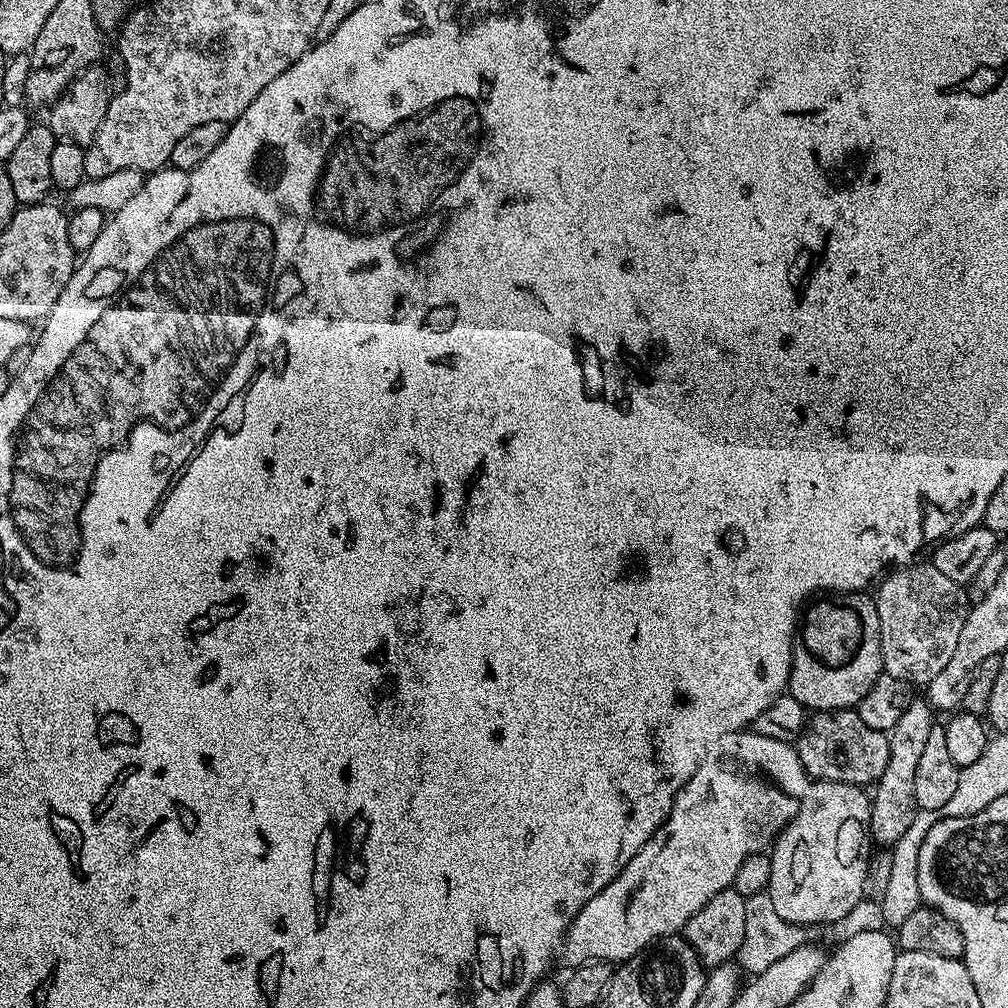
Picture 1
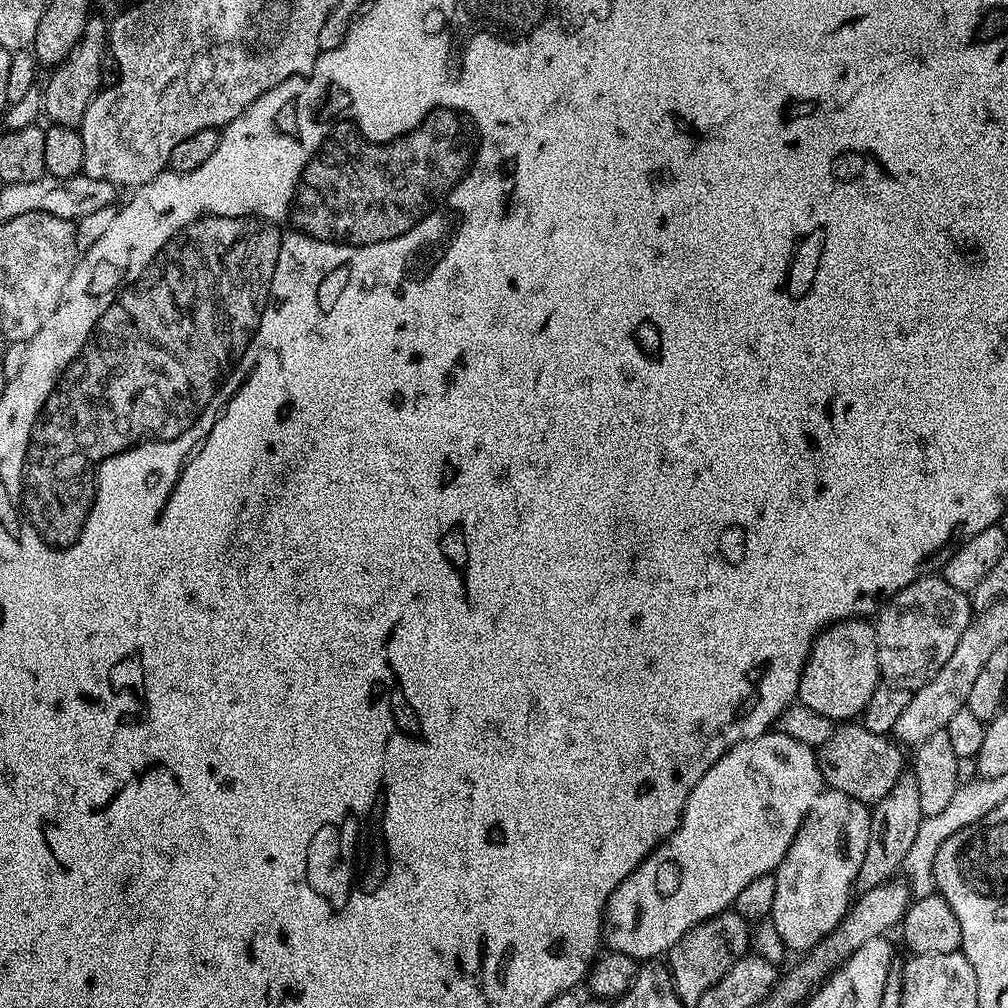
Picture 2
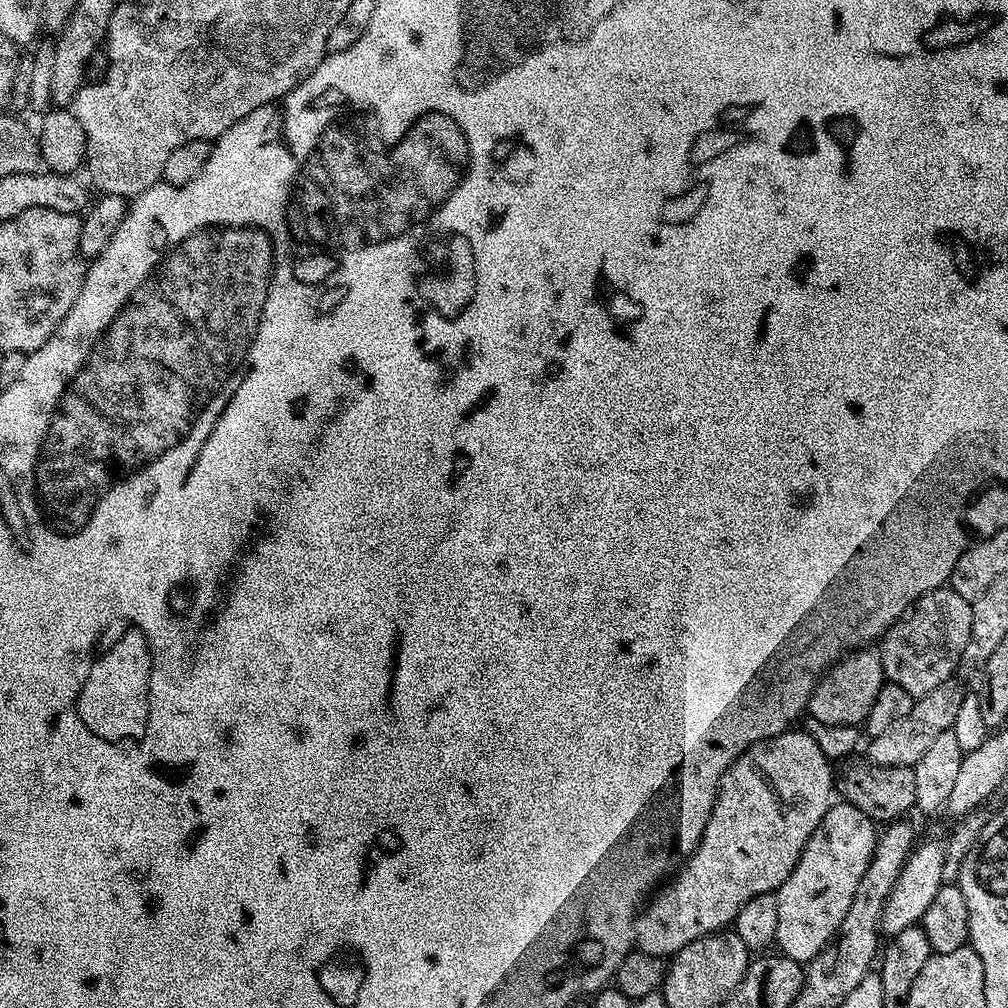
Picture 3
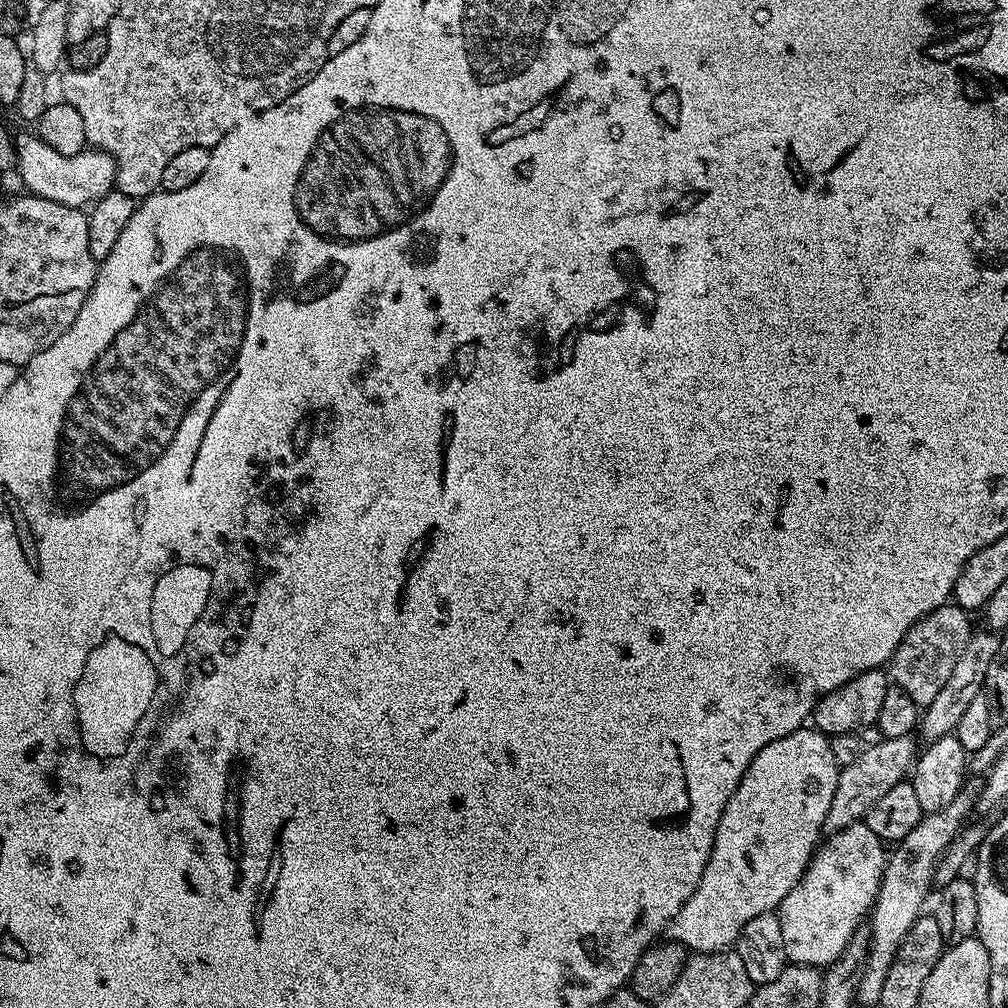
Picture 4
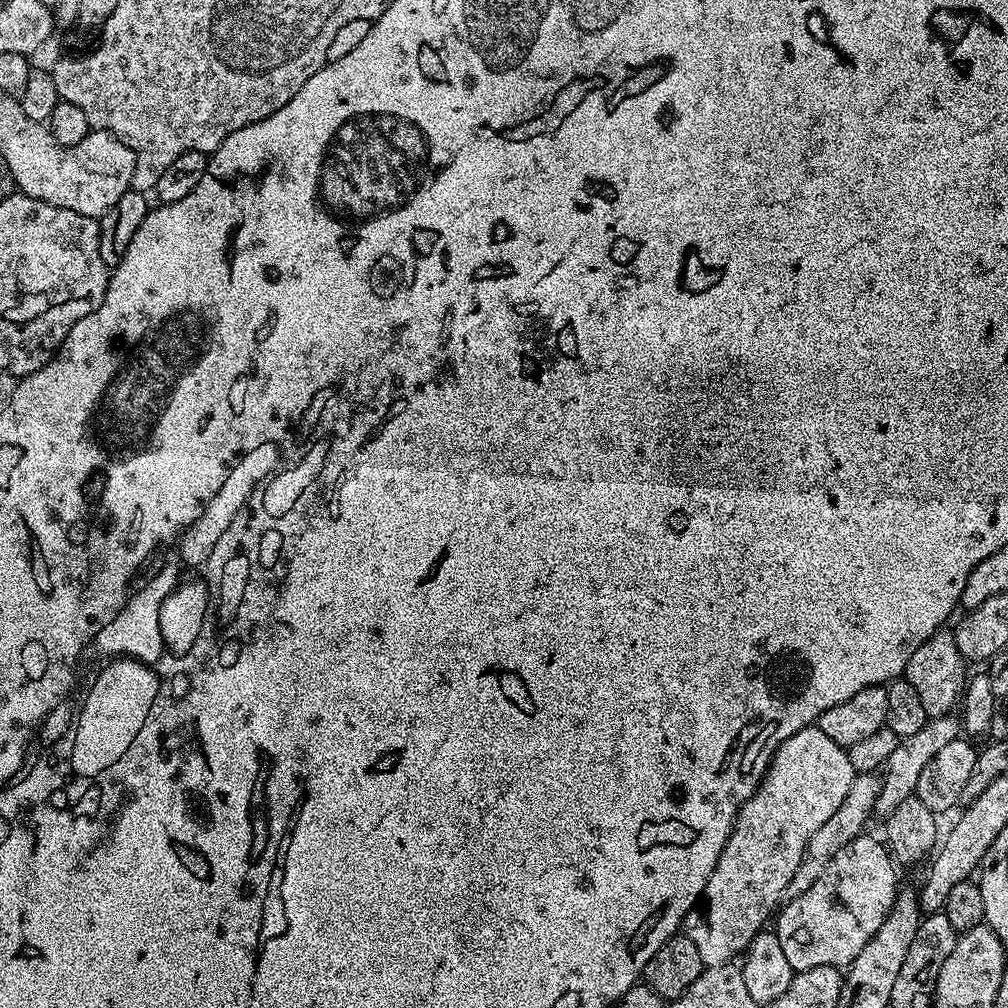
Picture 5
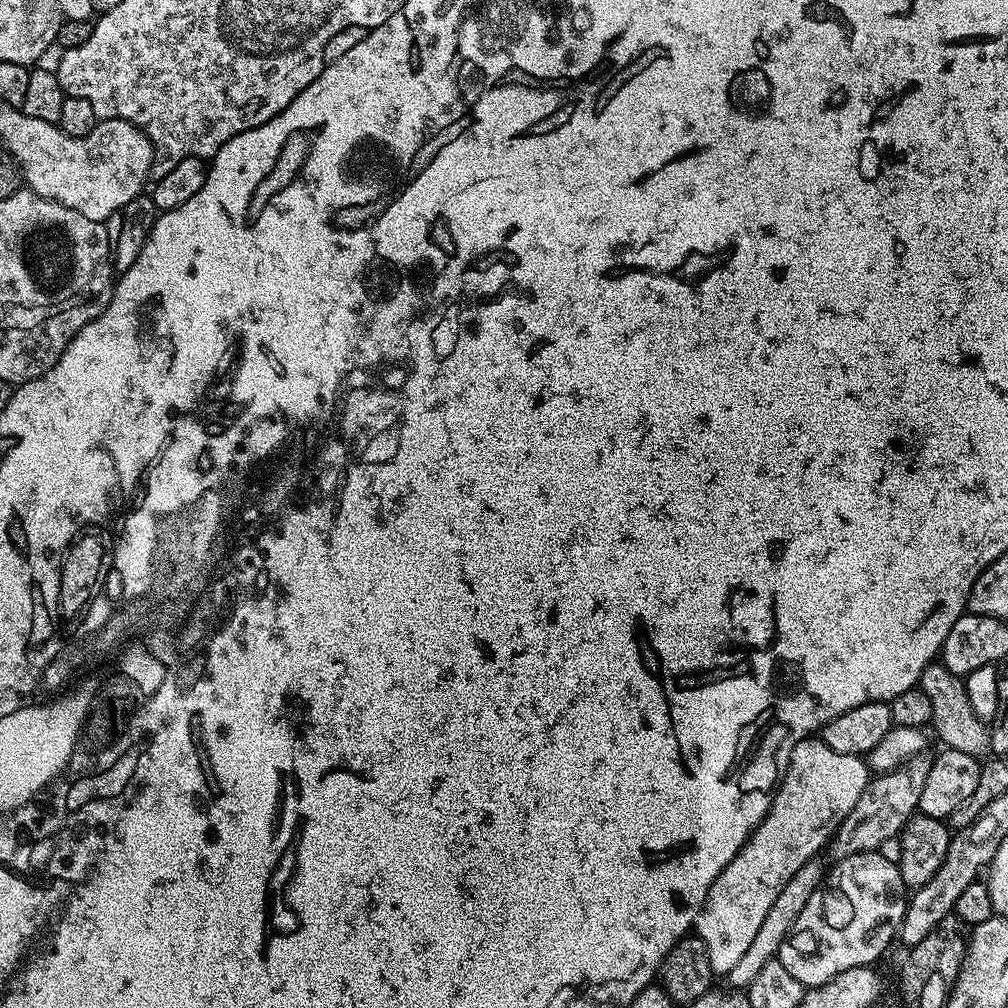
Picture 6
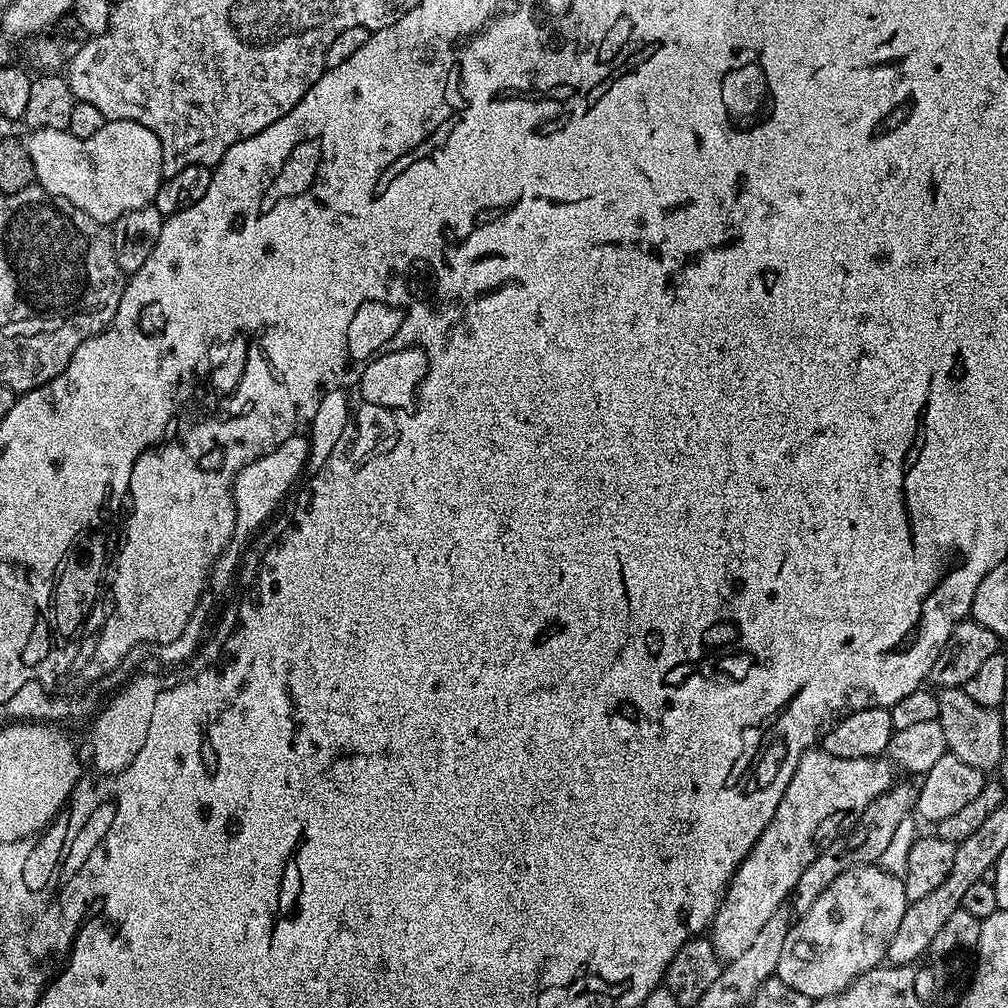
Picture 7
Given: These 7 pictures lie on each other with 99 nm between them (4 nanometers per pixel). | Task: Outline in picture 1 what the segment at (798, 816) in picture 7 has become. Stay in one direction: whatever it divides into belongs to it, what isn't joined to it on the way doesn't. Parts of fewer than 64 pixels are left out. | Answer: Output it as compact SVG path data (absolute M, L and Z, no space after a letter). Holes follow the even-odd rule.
M751 730L726 734L712 747L712 751L704 759L702 766L698 766L698 770L692 775L690 782L686 782L686 786L682 786L682 790L676 795L676 801L668 815L668 821L648 839L646 846L642 846L642 850L638 850L638 854L634 854L634 858L630 858L627 866L620 869L618 878L614 878L614 882L610 882L610 886L598 890L598 894L594 894L594 898L590 898L590 902L586 902L586 906L582 906L582 910L573 918L568 933L564 936L562 960L564 956L568 966L587 964L589 960L623 962L656 943L657 940L677 935L684 929L686 922L690 922L690 918L694 918L694 914L698 914L698 910L702 910L702 906L706 906L706 902L710 902L710 898L714 898L714 894L732 887L734 878L738 874L739 868L742 867L742 862L746 862L748 856L753 856L755 852L764 852L773 843L774 838L779 836L782 829L794 818L800 805L800 799L807 792L809 783L810 778L804 772L802 762L792 744L778 742L778 738L762 738L762 734Z

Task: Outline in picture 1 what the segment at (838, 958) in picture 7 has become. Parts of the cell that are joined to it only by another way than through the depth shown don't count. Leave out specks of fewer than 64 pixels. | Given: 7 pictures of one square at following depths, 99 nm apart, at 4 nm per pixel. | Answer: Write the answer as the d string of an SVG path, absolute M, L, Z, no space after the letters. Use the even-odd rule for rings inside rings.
M812 780L800 799L790 823L775 837L770 848L770 882L766 889L774 902L774 910L786 922L797 926L836 924L844 920L866 896L868 866L874 852L872 839L872 801L859 784Z

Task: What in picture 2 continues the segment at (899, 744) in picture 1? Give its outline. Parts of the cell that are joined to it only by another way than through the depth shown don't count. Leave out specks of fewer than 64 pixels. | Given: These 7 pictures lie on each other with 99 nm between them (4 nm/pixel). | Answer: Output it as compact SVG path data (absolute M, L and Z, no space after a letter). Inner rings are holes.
M911 774L900 776L894 790L890 790L886 798L876 803L871 813L870 842L866 842L866 855L862 858L862 866L858 866L856 875L855 887L861 893L874 890L874 886L889 883L903 869L906 854L910 846L914 846L918 826L924 819L922 806L918 802L918 782L915 776Z

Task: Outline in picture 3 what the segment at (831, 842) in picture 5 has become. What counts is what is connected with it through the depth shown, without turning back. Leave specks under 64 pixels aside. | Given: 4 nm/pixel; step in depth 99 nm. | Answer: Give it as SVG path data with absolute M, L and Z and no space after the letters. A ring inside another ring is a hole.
M955 679L947 680L942 686L930 690L930 694L913 699L910 714L900 719L886 734L878 734L867 741L868 756L871 763L879 768L890 766L906 766L911 768L926 754L932 743L938 739L938 734L952 731L954 717L958 715L958 706L962 706L966 692L956 685Z

